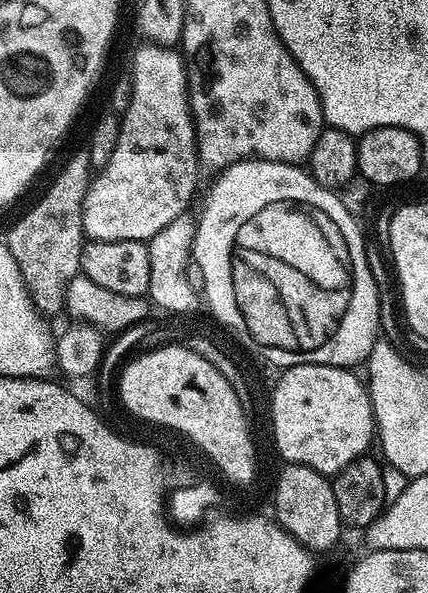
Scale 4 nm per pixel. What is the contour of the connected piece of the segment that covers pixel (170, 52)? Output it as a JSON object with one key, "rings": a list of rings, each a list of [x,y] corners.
{"rings":[[[156,45],[152,49],[139,53],[139,61],[129,65],[129,79],[132,82],[132,101],[126,113],[121,116],[119,125],[119,137],[117,146],[113,154],[109,154],[109,162],[105,162],[94,173],[91,184],[88,186],[88,192],[85,194],[83,202],[83,235],[87,240],[142,240],[149,242],[173,218],[184,215],[191,204],[191,199],[195,196],[195,187],[199,184],[199,172],[201,165],[199,162],[199,149],[195,147],[195,121],[191,118],[191,105],[189,103],[189,93],[187,91],[187,65],[184,57],[180,55],[174,47],[162,47]]]}

